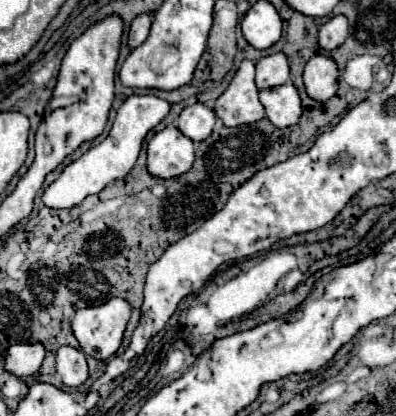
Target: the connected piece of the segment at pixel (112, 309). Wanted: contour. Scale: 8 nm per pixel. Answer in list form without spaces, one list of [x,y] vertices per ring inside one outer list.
[[[110,298],[102,306],[76,310],[72,320],[72,332],[84,354],[96,360],[106,360],[118,350],[128,318],[128,302],[122,298]]]

